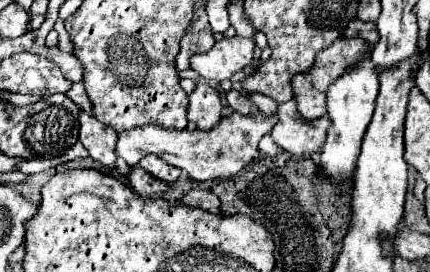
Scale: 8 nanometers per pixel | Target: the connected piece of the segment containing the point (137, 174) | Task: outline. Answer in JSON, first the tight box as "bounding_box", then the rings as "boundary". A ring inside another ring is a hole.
{"bounding_box":[129,166,169,198],"boundary":[[[135,166],[129,174],[129,182],[133,186],[133,190],[141,196],[141,198],[155,198],[163,192],[169,190],[169,184],[157,180],[155,176],[149,176],[149,172],[145,172],[143,168]]]}

